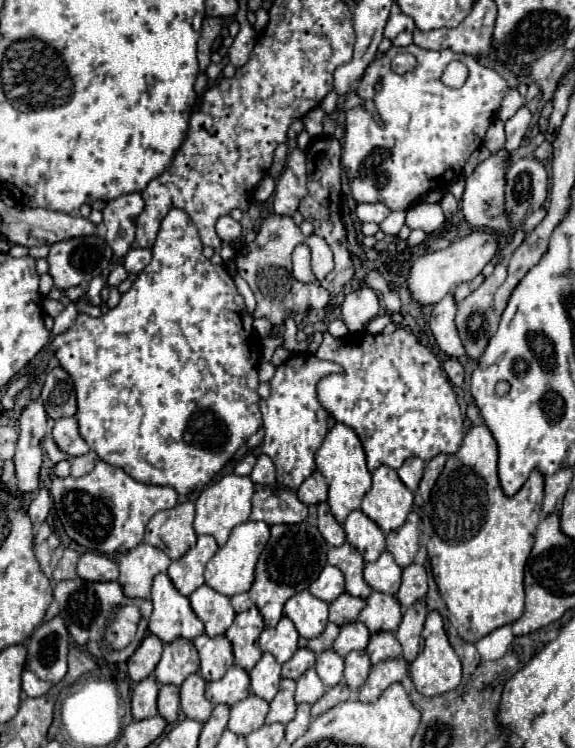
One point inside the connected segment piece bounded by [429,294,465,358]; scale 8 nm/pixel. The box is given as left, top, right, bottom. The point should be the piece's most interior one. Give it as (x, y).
(442, 322)

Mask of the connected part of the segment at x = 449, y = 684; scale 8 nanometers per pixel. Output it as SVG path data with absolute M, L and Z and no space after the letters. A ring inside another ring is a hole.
M437 610L429 612L427 620L425 620L425 628L423 628L423 650L419 652L419 656L409 664L409 674L411 680L415 684L415 688L425 694L425 696L437 696L443 692L449 692L453 688L457 688L457 684L461 682L461 660L455 654L455 650L451 648L445 628L443 628L443 618Z

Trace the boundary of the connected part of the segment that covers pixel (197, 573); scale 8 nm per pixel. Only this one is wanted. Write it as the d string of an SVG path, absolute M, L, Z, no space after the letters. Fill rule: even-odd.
M199 536L197 544L183 558L171 562L167 574L183 596L189 596L193 590L203 586L205 564L215 556L217 548L213 536Z

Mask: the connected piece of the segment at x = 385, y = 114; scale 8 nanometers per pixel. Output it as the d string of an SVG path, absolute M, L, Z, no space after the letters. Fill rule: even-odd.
M409 44L403 48L393 46L381 58L373 60L357 92L363 100L375 102L383 124L363 106L347 112L341 164L347 172L353 198L357 202L383 202L391 210L407 210L429 192L447 188L447 184L461 174L463 164L475 148L481 146L481 138L497 116L499 104L507 92L507 82L469 54L425 50ZM397 52L411 52L417 58L415 70L395 74L389 64ZM453 60L461 60L469 68L467 82L457 90L441 82L445 66ZM375 82L381 82L381 90L375 90Z

